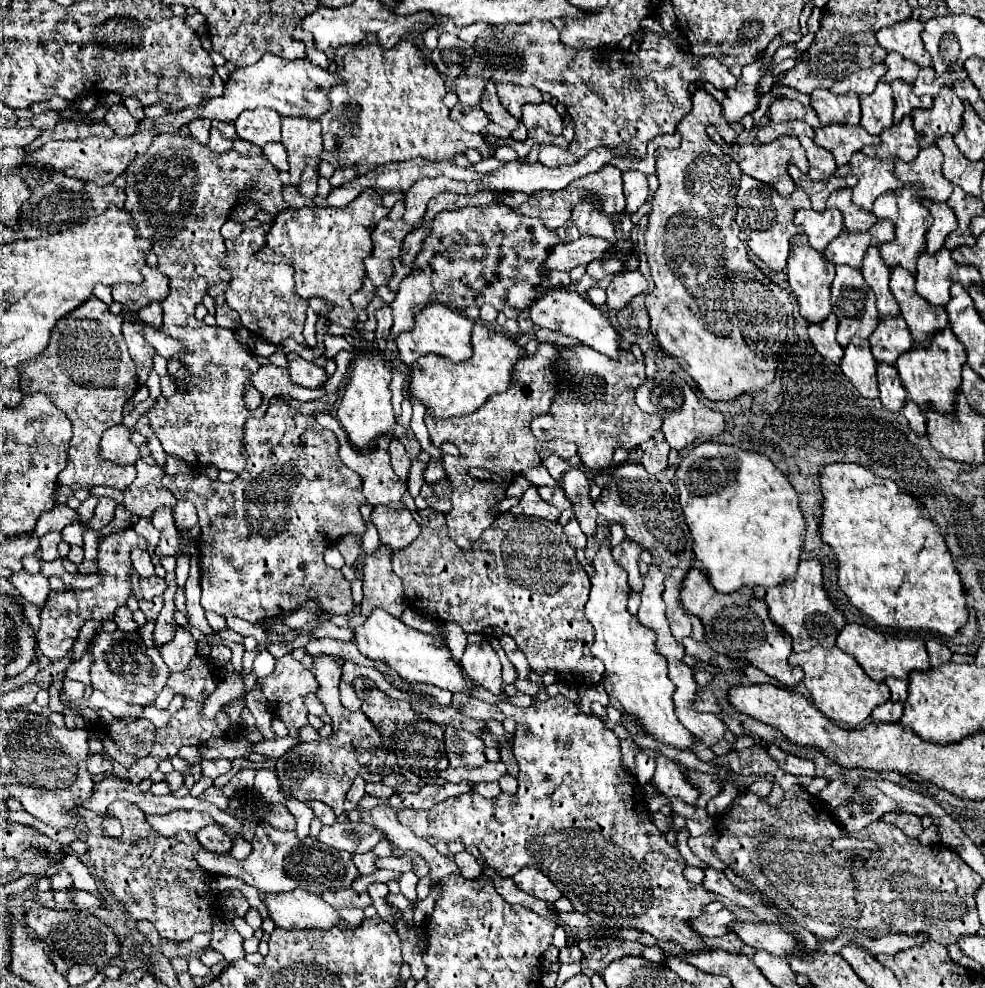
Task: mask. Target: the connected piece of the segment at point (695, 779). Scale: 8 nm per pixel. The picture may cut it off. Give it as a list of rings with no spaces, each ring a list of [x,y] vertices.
[[[678,762],[678,766],[680,766],[680,772],[684,774],[684,778],[690,784],[696,784],[698,790],[700,790],[700,798],[696,800],[698,808],[706,808],[706,804],[724,790],[724,782],[716,774],[706,774],[706,772],[700,772],[700,770],[690,770],[690,768],[682,766],[680,762]]]

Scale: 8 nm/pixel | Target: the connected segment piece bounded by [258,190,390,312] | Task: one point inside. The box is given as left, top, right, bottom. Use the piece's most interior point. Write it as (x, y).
(327, 246)

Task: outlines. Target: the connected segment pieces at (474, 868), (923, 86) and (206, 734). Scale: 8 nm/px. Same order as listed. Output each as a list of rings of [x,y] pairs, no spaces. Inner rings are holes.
[[[460,852],[456,858],[454,858],[456,866],[460,868],[460,876],[464,878],[478,878],[482,874],[482,866],[478,864],[478,860],[468,854],[468,852]]]
[[[920,68],[920,74],[918,74],[916,82],[914,82],[914,94],[916,94],[916,96],[924,96],[924,94],[928,94],[928,96],[934,98],[934,96],[938,94],[940,86],[944,86],[944,84],[952,84],[952,82],[958,80],[958,78],[960,78],[960,80],[966,78],[966,70],[964,70],[964,68],[960,70],[960,76],[950,74],[950,78],[948,78],[948,74],[936,76],[932,68]]]
[[[186,700],[182,710],[178,710],[166,728],[160,728],[156,732],[156,742],[152,746],[152,754],[148,754],[148,758],[142,758],[136,762],[136,766],[130,768],[130,782],[132,784],[140,784],[144,778],[150,778],[150,774],[158,768],[158,762],[160,760],[168,760],[172,758],[172,754],[176,754],[182,746],[202,746],[208,738],[212,736],[224,736],[232,730],[232,722],[230,722],[230,716],[226,710],[220,710],[214,718],[206,718],[202,716],[202,702],[196,702],[196,700]]]

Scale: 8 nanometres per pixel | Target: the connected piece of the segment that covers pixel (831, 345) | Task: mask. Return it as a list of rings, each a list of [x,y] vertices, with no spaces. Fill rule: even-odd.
[[[830,314],[824,322],[818,324],[810,324],[808,326],[808,336],[814,344],[814,348],[828,360],[832,360],[834,364],[840,364],[844,348],[840,348],[840,344],[836,342],[836,316]]]

